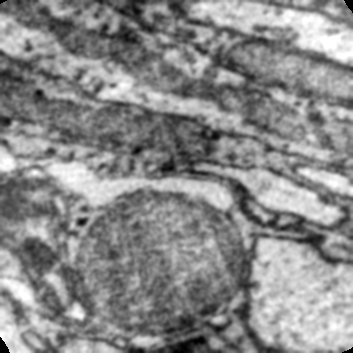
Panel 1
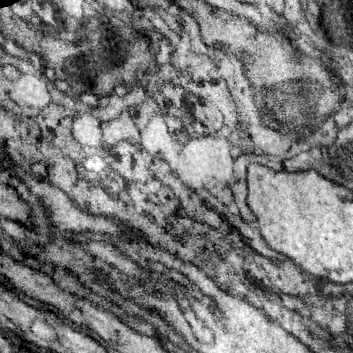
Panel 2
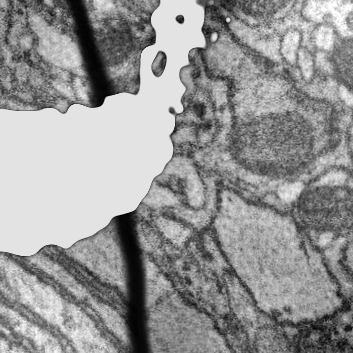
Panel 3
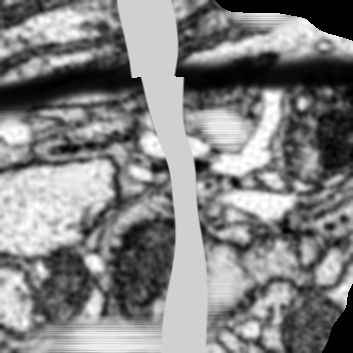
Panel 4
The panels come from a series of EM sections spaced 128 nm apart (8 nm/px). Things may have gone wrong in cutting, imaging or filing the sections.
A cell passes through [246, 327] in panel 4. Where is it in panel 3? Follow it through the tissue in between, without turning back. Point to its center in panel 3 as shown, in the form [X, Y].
[291, 43]

